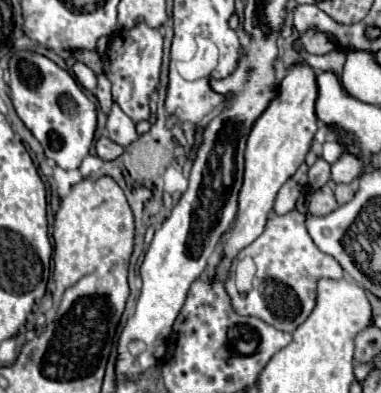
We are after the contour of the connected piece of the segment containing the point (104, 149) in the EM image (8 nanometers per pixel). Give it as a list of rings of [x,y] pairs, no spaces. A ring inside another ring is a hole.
[[[102,137],[96,141],[96,153],[102,161],[114,161],[122,155],[122,151],[124,151],[124,147],[112,143],[108,137]]]

